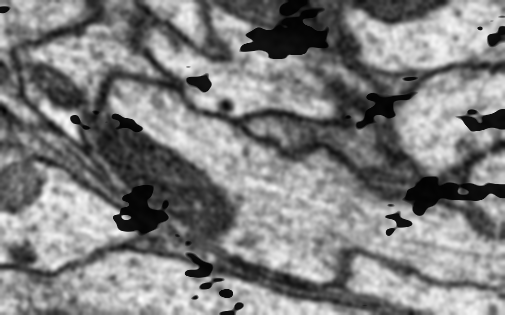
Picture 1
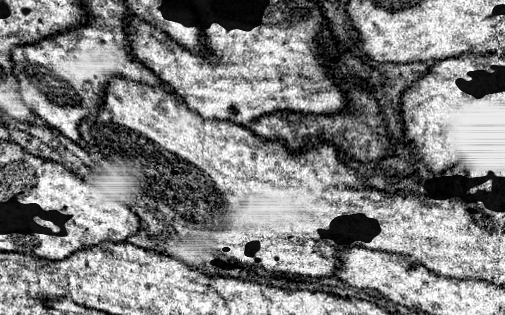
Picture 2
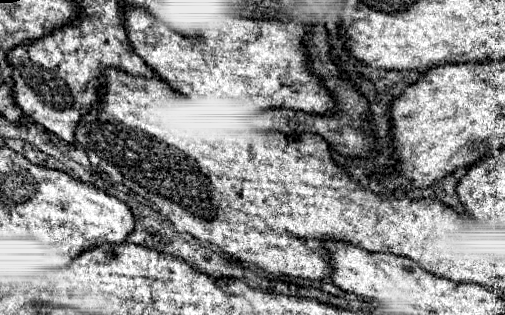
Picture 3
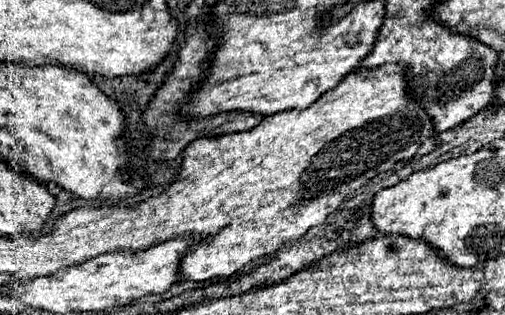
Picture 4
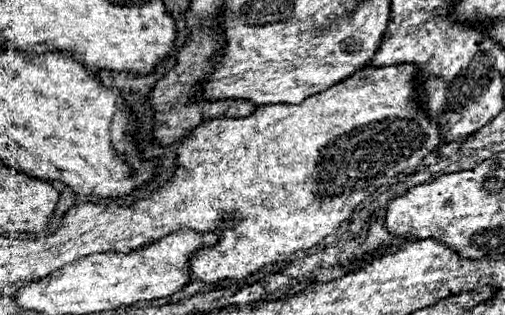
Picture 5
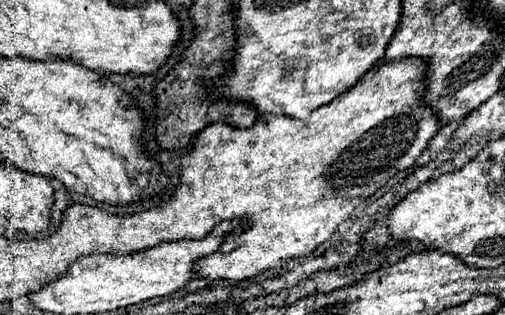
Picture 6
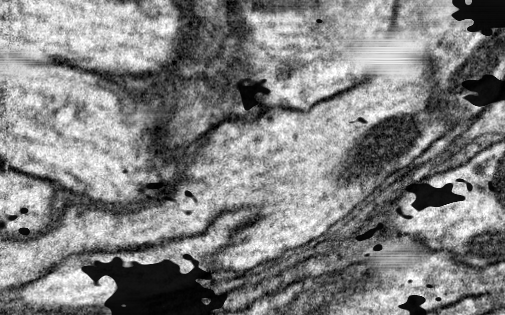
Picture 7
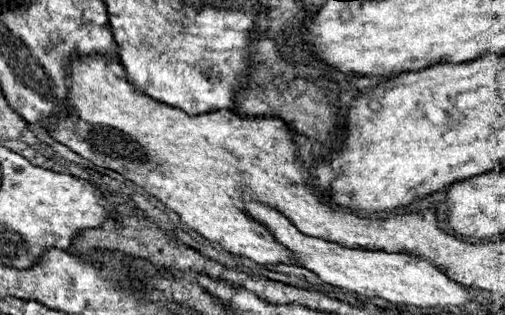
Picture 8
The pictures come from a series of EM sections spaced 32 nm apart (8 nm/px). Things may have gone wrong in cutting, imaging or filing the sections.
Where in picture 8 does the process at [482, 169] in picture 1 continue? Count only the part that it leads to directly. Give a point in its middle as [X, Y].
[483, 208]

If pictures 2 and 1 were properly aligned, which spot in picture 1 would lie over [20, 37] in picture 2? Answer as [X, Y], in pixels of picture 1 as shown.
[20, 34]

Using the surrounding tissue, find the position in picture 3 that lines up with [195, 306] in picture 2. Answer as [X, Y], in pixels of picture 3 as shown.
[199, 304]

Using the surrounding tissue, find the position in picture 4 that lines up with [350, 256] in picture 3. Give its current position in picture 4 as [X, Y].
[155, 257]

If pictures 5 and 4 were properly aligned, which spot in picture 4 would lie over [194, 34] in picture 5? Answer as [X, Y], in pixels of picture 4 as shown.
[200, 26]

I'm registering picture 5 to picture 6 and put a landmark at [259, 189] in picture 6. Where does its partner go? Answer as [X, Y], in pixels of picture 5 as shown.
[260, 177]

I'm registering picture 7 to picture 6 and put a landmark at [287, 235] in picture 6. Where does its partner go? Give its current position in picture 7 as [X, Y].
[286, 230]

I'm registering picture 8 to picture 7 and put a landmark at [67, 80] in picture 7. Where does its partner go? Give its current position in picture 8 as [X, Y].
[432, 79]

